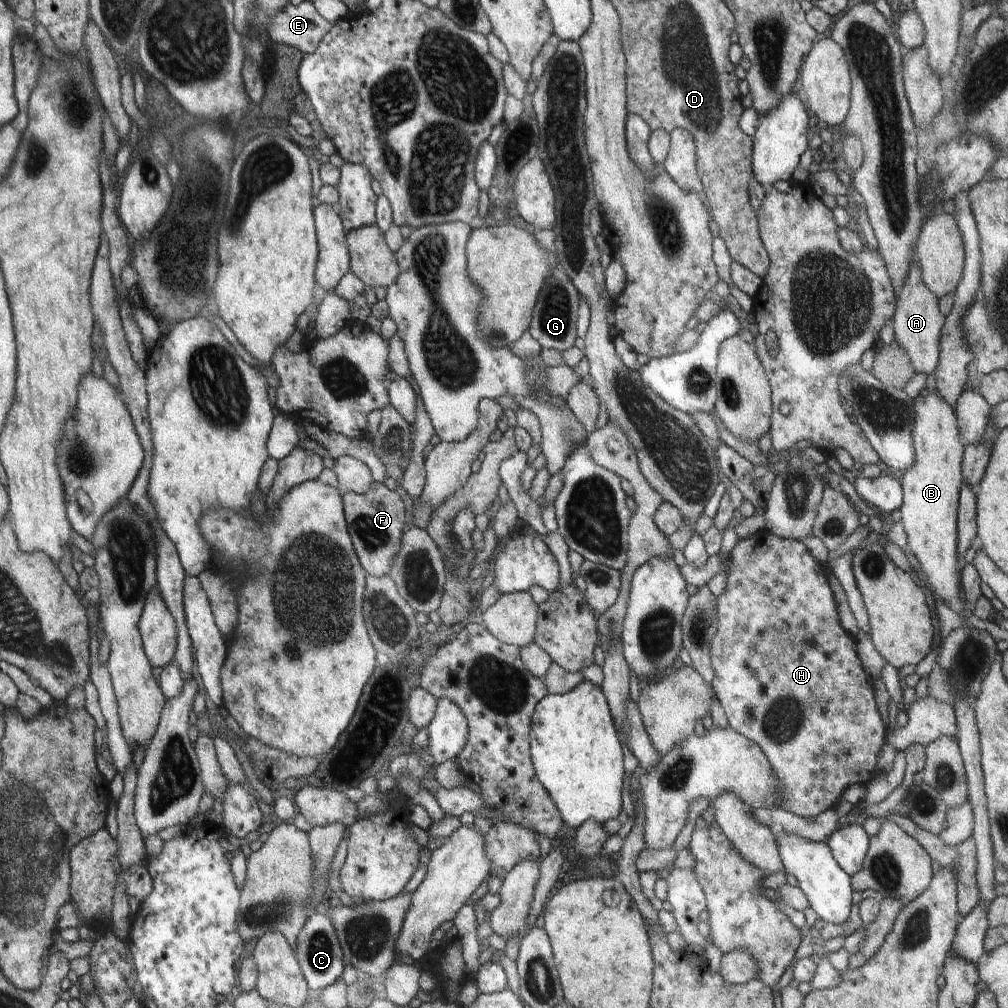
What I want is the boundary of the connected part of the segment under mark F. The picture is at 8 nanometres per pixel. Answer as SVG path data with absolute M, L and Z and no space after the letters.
M374 480L366 494L342 490L341 496L350 538L362 568L376 578L389 576L390 566L402 550L402 534L406 529L402 498L396 490L390 490Z

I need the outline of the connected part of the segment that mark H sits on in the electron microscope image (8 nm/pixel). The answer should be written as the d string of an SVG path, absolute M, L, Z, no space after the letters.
M766 532L766 536L749 536L738 540L738 544L728 554L728 573L726 575L726 590L717 597L718 632L711 640L710 655L714 669L711 686L715 696L724 708L729 726L742 736L759 746L766 754L774 776L780 782L780 806L802 818L814 818L822 811L833 808L840 799L840 794L852 786L861 784L867 786L878 773L877 758L881 746L886 743L887 727L880 718L880 712L874 701L873 680L866 674L860 657L855 649L855 639L840 626L838 609L834 593L828 582L829 571L825 565L818 563L806 546L794 539L783 539Z

